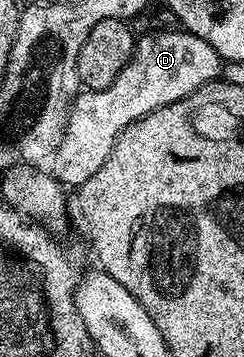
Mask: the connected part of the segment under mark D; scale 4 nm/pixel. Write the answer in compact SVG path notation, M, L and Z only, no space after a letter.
M175 30L176 32L148 32L136 41L136 49L132 52L130 62L106 86L106 90L97 92L81 91L72 102L71 112L65 122L64 137L58 145L56 153L50 160L50 171L61 185L79 186L85 184L90 177L98 174L98 166L110 158L110 150L114 142L120 137L120 131L130 126L135 120L140 120L146 114L158 110L162 106L170 106L170 102L178 102L183 96L188 96L194 90L198 90L204 84L213 83L221 75L222 61L214 46L202 38L198 38L193 32Z

